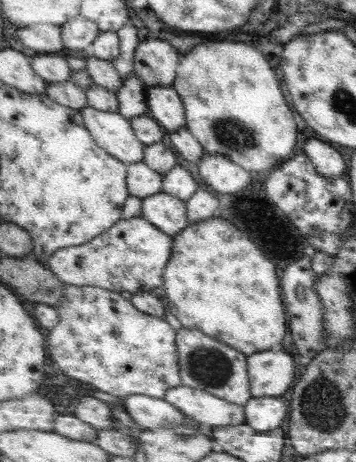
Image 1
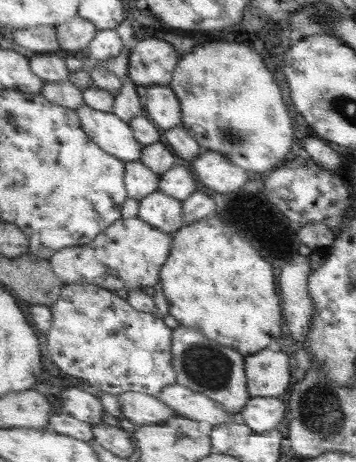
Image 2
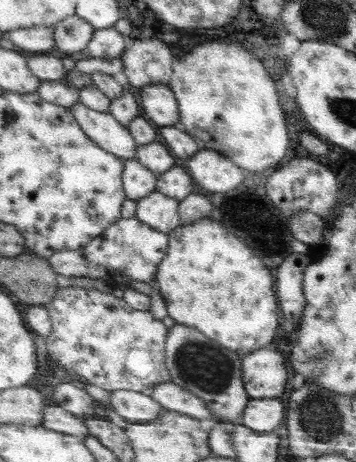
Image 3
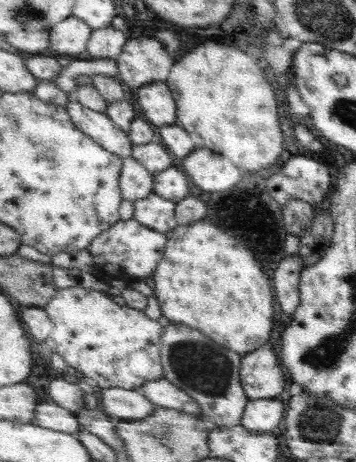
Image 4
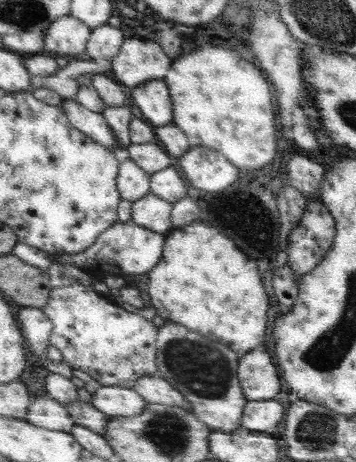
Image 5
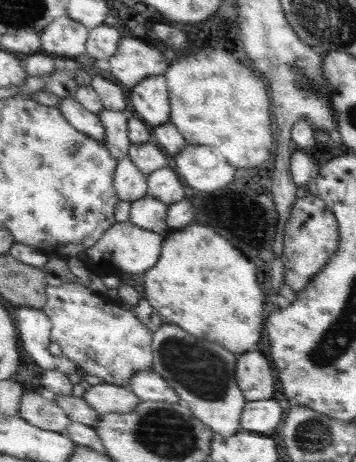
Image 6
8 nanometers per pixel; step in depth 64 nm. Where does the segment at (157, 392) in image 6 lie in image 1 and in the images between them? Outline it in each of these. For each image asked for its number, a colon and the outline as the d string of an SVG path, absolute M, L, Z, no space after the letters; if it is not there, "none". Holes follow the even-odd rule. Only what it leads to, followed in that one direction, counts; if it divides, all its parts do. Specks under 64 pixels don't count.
1: M173 386L163 398L173 408L177 408L189 422L207 424L211 428L219 426L239 426L245 422L245 414L241 406L233 406L223 402L221 398L211 396L203 390L193 390L189 386Z
2: M181 384L163 386L155 398L161 400L165 406L169 406L177 416L191 418L195 422L207 422L215 426L215 424L229 424L233 420L233 416L225 414L217 402Z
3: M159 382L151 388L149 394L163 410L171 410L177 414L185 414L189 418L195 420L205 420L205 418L213 418L209 414L209 410L203 406L201 398L193 396L189 390L175 386L173 382Z
4: M163 376L157 380L147 380L143 382L141 390L139 390L153 406L165 406L169 410L181 410L185 414L197 416L199 408L193 402L193 398L189 398L183 390L179 390L177 386L173 386L171 382L167 382Z
5: M141 376L137 378L137 382L133 384L133 388L147 404L165 404L165 406L179 406L179 408L185 408L189 410L189 402L165 380L165 378L159 378L159 376Z

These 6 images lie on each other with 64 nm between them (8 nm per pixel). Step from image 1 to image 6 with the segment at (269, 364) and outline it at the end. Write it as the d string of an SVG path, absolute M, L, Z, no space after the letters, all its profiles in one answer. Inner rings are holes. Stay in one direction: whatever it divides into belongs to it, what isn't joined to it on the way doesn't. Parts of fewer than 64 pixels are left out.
M243 352L235 358L235 382L241 390L245 402L271 400L273 394L273 376L269 362L261 352Z

